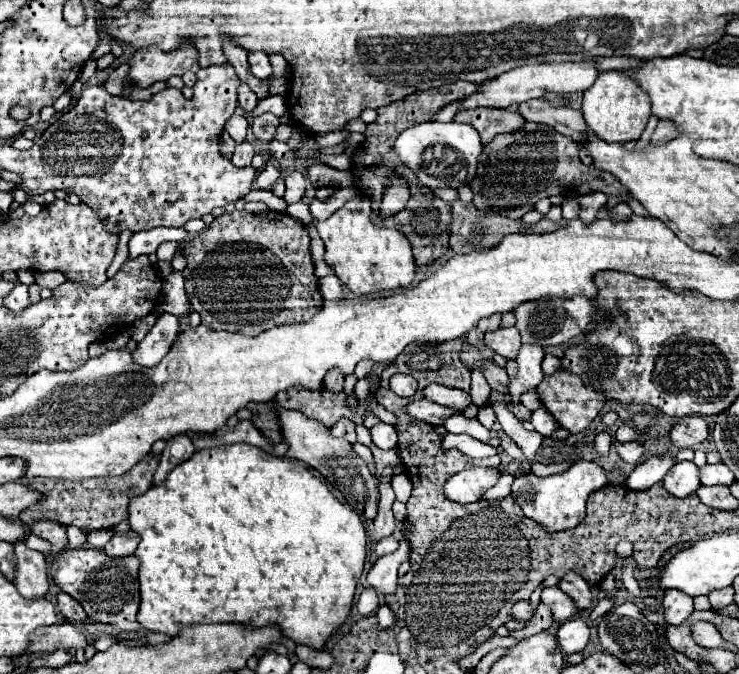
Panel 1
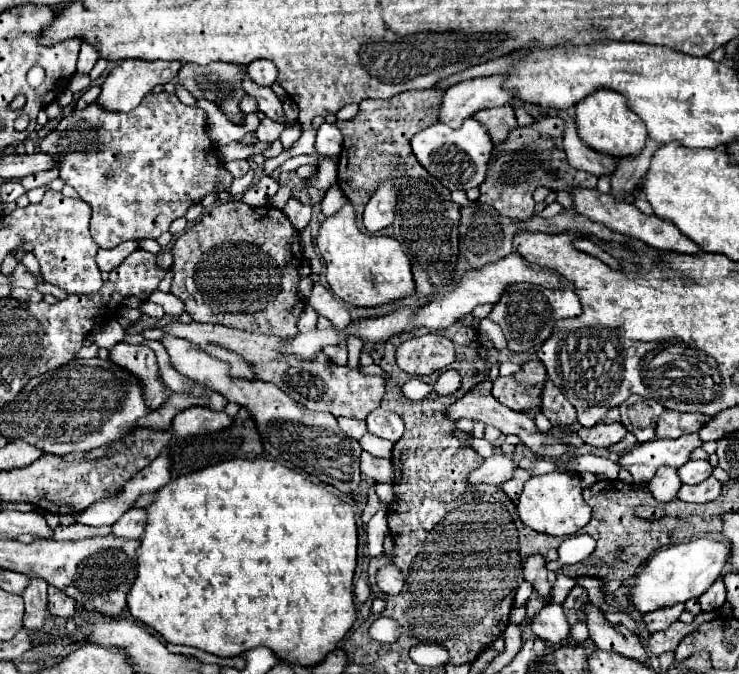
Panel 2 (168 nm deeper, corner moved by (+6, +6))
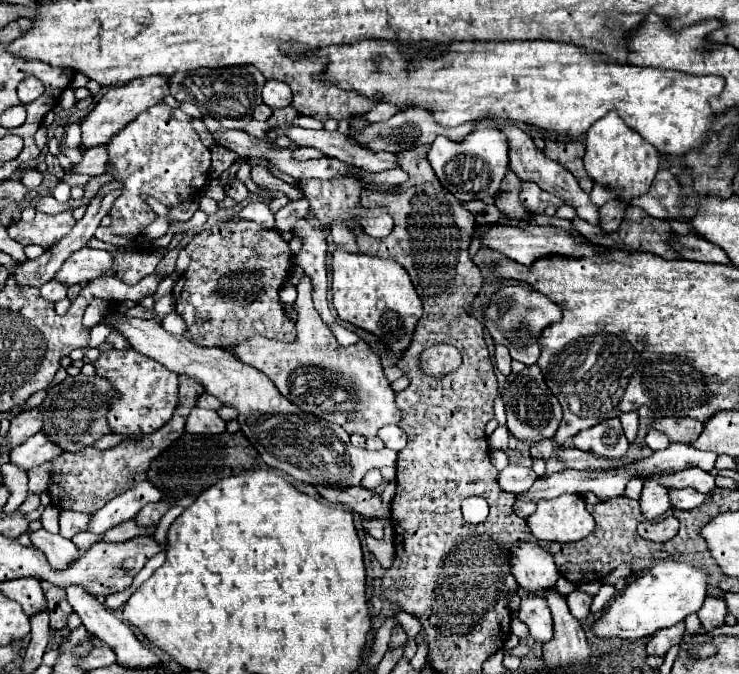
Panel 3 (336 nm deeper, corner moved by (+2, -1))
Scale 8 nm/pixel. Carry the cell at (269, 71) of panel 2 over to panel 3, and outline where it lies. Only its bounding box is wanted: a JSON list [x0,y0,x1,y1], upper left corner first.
[263,81,291,109]

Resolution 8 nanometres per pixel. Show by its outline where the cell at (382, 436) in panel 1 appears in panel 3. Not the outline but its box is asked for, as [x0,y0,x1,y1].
[377,425,407,451]

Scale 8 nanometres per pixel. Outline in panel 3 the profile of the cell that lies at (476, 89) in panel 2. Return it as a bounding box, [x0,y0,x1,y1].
[347,109,477,153]

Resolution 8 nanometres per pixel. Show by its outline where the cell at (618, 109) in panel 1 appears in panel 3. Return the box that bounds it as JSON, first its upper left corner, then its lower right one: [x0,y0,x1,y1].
[583,113,659,207]

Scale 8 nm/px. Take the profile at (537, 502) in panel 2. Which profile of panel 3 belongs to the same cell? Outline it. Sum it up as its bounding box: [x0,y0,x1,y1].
[527,495,593,543]

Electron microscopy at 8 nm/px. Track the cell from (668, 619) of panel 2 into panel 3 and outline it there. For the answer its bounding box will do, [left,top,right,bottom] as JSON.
[647,621,685,657]

